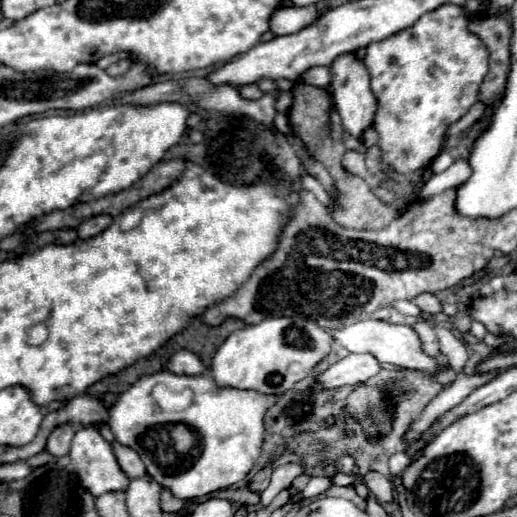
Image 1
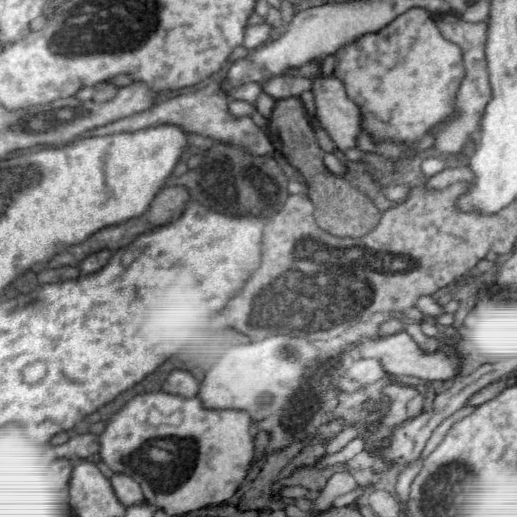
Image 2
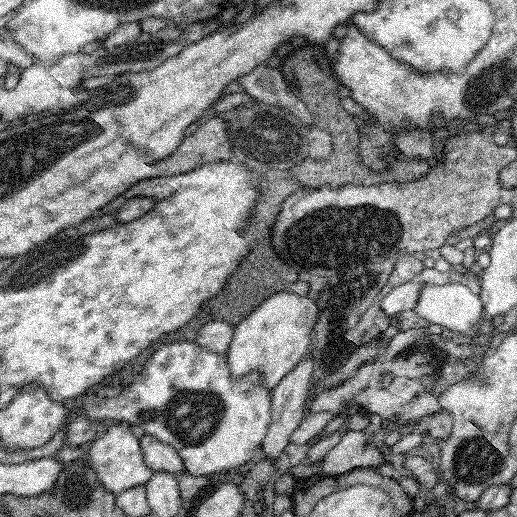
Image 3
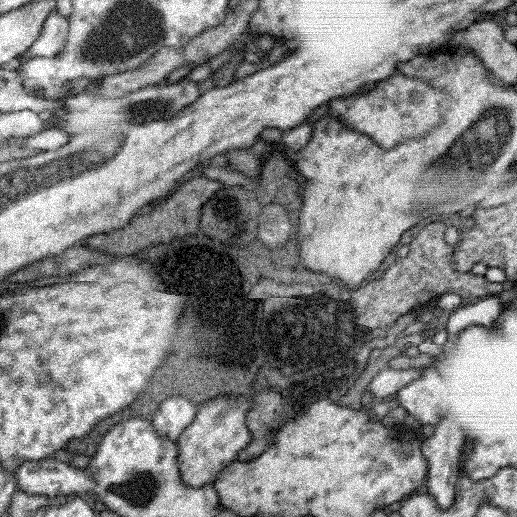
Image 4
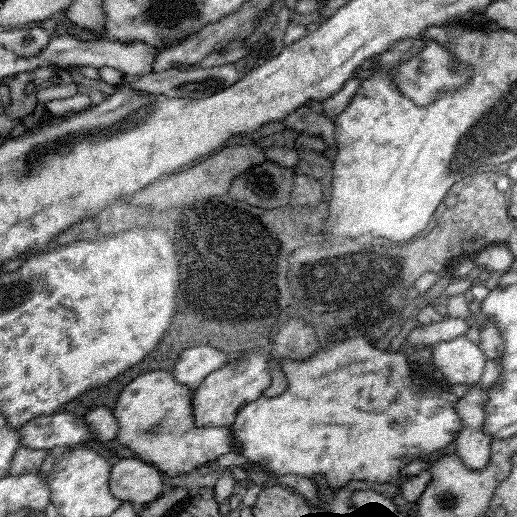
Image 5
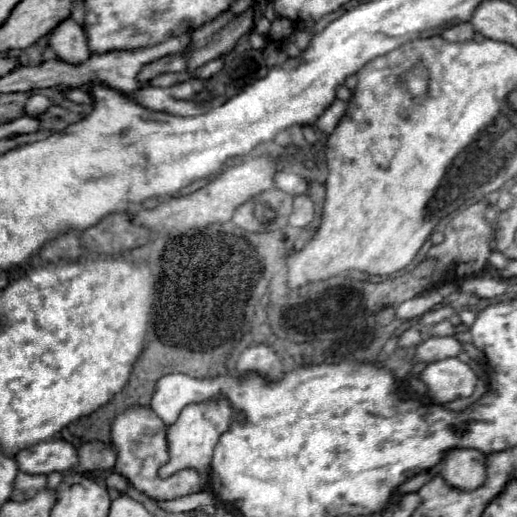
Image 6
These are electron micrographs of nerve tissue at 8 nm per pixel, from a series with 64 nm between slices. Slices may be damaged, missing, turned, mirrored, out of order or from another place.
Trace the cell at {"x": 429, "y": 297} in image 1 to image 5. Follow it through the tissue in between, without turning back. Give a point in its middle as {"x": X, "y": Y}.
{"x": 457, "y": 307}

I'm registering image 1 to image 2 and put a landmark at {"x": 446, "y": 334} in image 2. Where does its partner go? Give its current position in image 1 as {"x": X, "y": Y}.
{"x": 454, "y": 333}

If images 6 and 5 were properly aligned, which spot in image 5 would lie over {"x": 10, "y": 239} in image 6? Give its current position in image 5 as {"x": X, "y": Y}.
{"x": 29, "y": 224}

